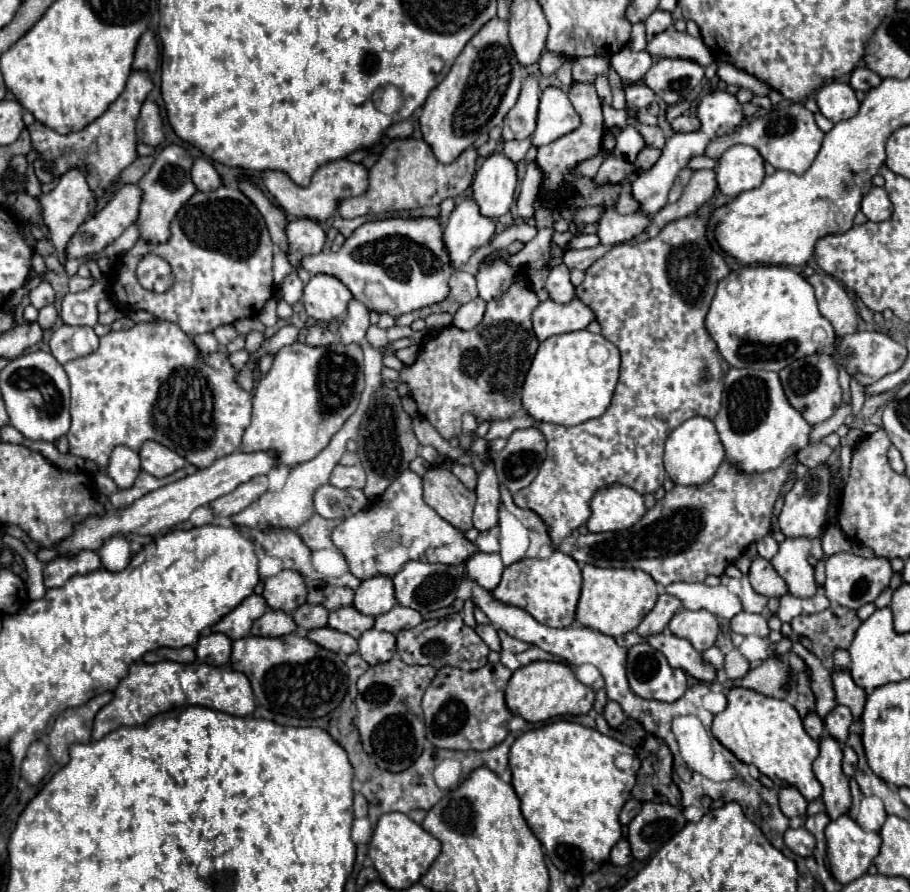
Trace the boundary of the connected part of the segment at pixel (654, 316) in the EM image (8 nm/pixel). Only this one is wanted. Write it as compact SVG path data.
M697 215L669 223L657 237L647 239L645 243L615 245L599 263L587 269L585 281L577 287L577 297L595 311L603 329L601 335L621 353L621 377L611 405L601 417L589 419L575 427L535 421L531 415L523 413L515 419L507 419L507 423L491 423L491 431L487 435L487 439L507 439L517 427L537 427L543 433L547 441L547 459L531 485L513 493L513 501L517 507L531 509L543 519L553 549L559 549L565 537L585 525L591 515L589 503L599 489L619 483L641 495L655 493L665 481L663 443L667 435L691 417L713 419L717 415L729 363L723 359L705 329L705 315L715 297L717 283L727 275L729 267L719 253L711 251L705 237L705 223Z

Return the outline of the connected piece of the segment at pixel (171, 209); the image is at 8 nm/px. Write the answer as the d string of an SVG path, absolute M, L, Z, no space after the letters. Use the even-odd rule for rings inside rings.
M167 145L153 161L151 169L139 181L143 189L143 203L141 213L137 219L139 237L147 243L167 243L171 237L171 221L175 219L177 211L187 203L187 199L195 193L195 185L191 183L191 155L179 145Z

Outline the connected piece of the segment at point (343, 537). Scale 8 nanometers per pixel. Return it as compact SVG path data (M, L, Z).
M405 471L395 483L391 483L373 507L341 521L333 531L333 543L345 555L349 571L359 579L369 579L375 575L393 577L407 561L451 565L477 553L477 547L469 543L457 527L441 519L423 501L421 477L413 471Z

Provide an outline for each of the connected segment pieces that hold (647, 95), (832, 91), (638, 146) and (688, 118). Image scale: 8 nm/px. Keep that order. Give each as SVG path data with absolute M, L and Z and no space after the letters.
M643 85L627 87L625 97L627 97L627 115L633 119L637 117L639 111L645 111L655 101L655 93Z
M827 83L815 95L825 117L835 123L853 117L859 111L859 101L849 83Z
M625 125L625 127L621 127L621 133L617 135L617 145L615 145L613 153L615 153L619 159L623 159L623 161L633 163L635 157L637 157L637 153L639 153L643 147L645 147L645 141L643 141L639 129L633 127L633 125Z
M681 115L677 119L671 121L671 127L679 133L679 131L693 131L699 127L699 119L695 115Z

